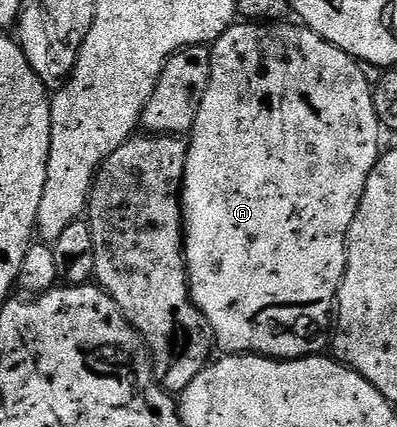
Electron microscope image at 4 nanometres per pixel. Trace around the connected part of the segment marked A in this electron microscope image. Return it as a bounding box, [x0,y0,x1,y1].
[181,22,381,360]

